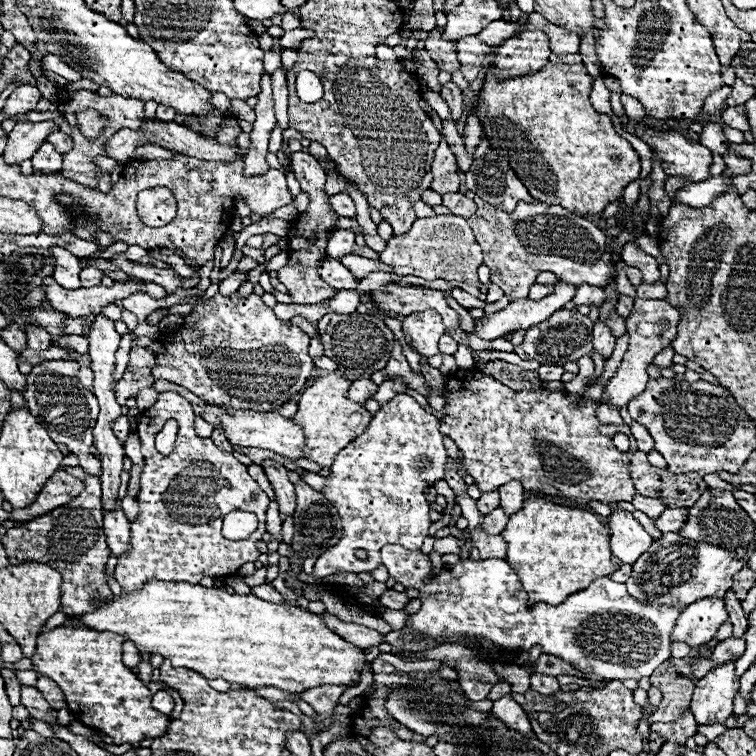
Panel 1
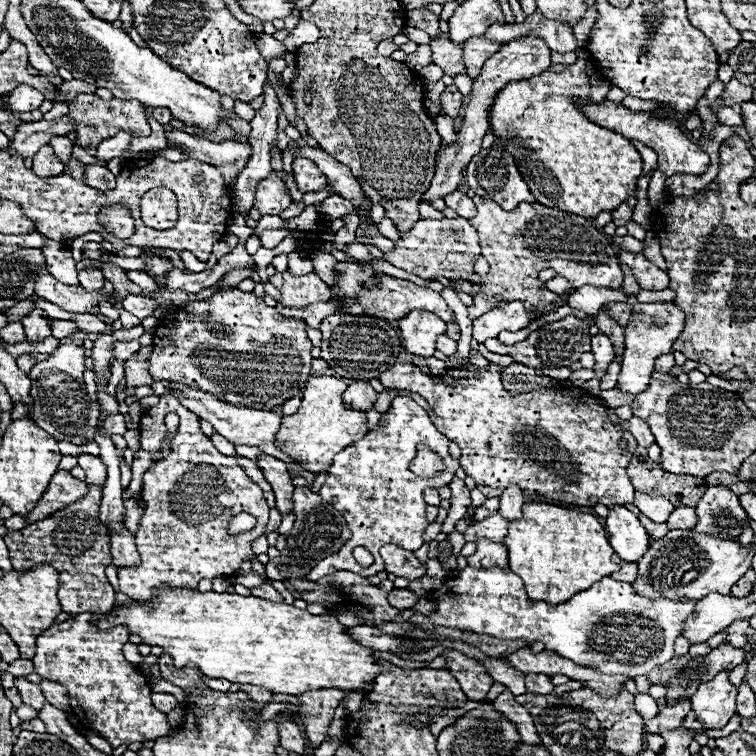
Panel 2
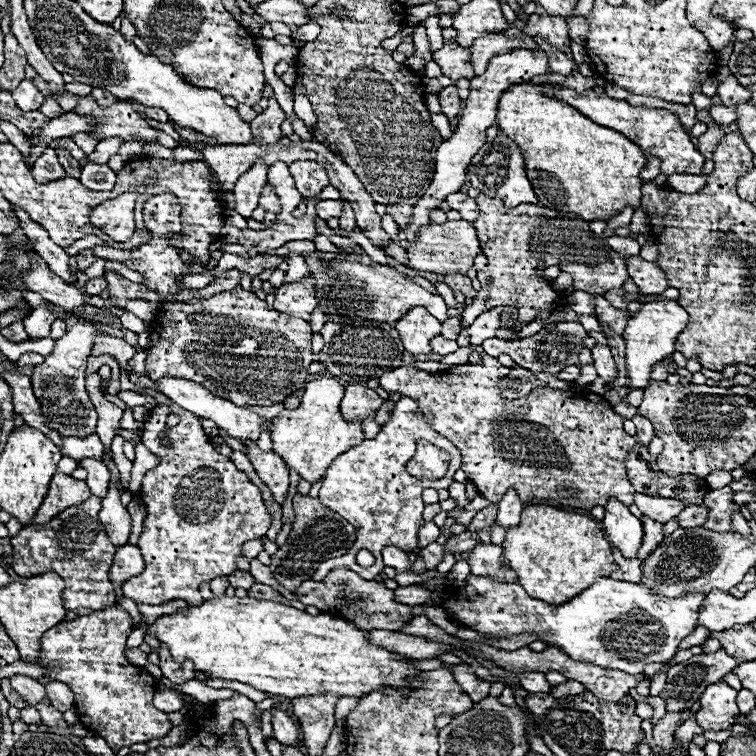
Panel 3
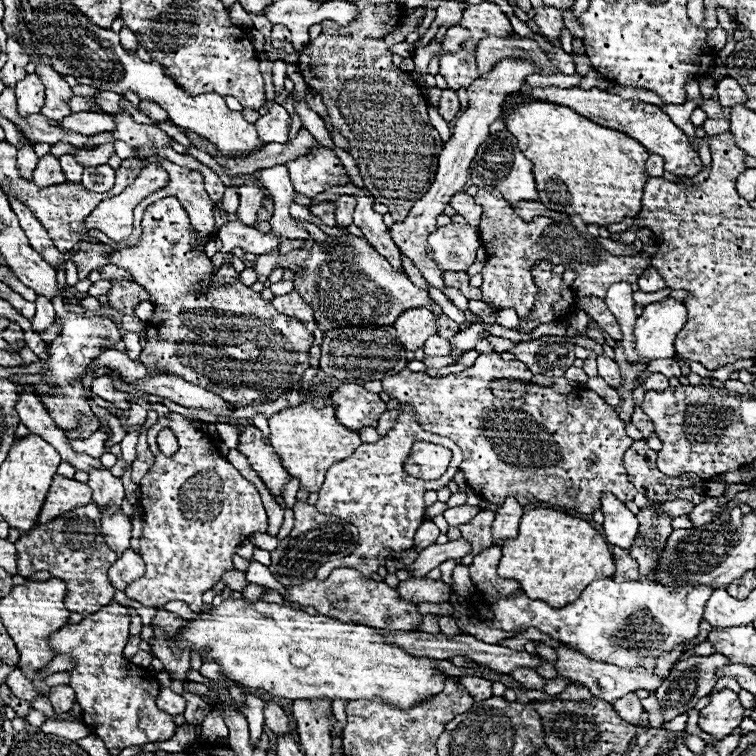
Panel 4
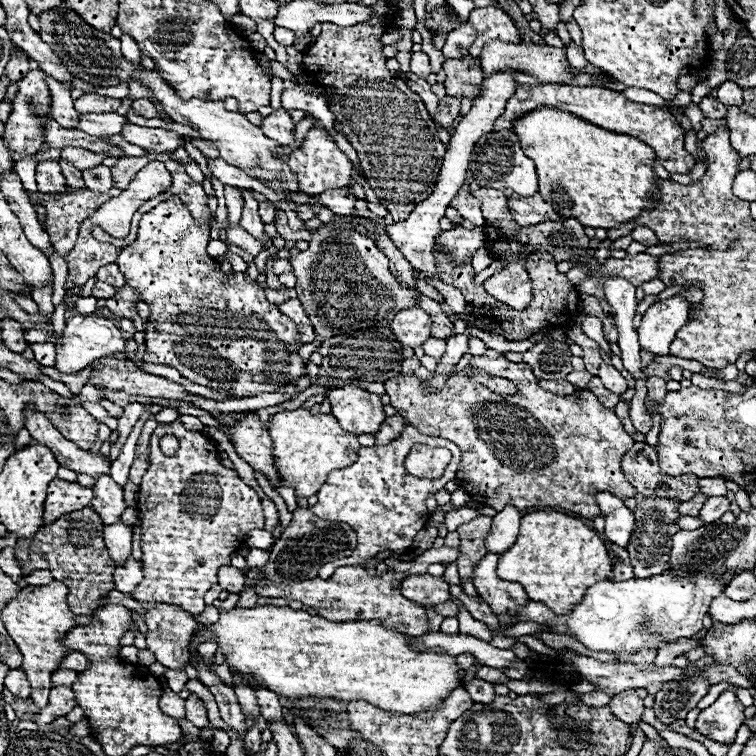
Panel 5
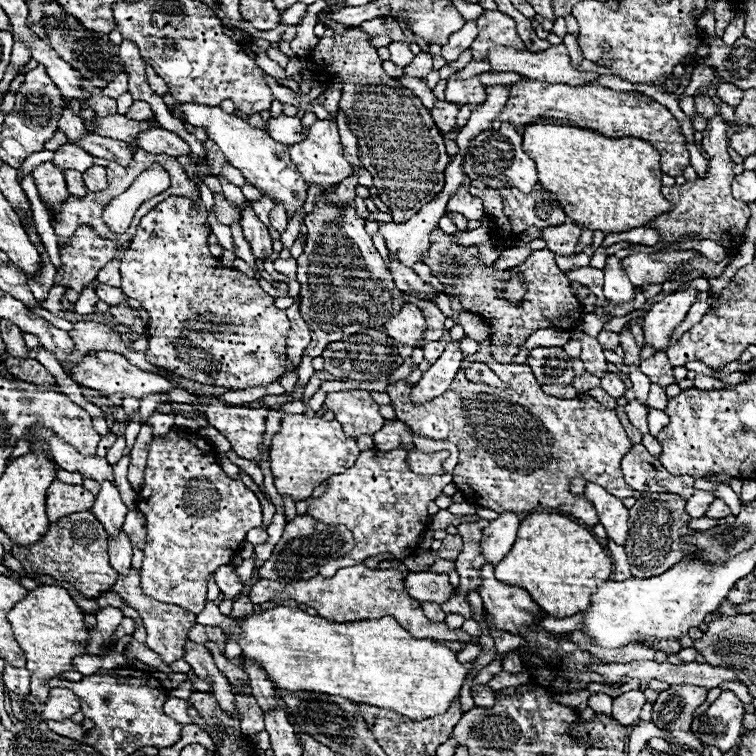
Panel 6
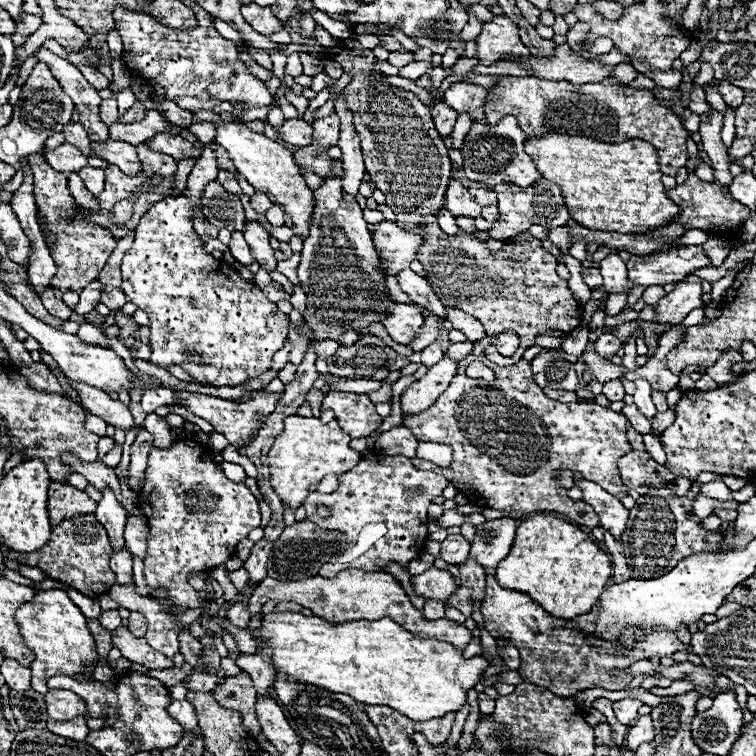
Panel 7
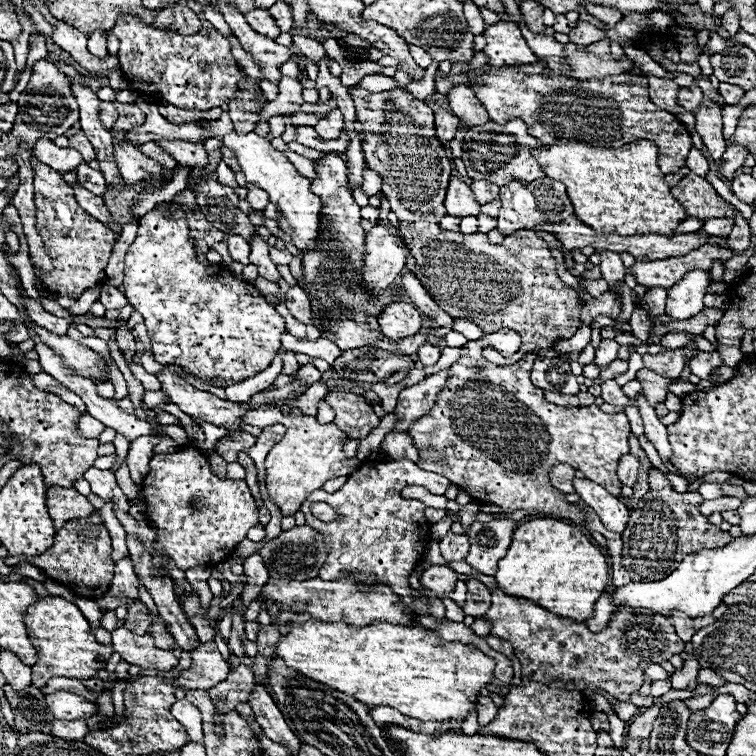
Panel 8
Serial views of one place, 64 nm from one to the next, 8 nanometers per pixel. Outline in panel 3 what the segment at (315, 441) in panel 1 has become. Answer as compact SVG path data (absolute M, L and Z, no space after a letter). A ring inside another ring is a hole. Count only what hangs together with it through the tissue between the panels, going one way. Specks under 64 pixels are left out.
M318 378L306 384L306 392L296 410L282 410L276 418L272 418L272 450L280 454L288 468L296 470L302 480L314 484L324 478L328 464L336 460L336 456L348 452L362 436L360 422L346 422L340 416L340 400L344 386L336 378Z

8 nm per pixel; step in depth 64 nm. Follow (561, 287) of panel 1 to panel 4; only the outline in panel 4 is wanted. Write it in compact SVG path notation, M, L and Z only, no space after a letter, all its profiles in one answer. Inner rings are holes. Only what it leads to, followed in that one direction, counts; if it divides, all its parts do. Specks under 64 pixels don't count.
M472 324L468 330L458 332L458 334L450 340L450 348L452 348L452 350L450 350L450 356L460 356L460 354L472 350L474 344L476 344L480 338L488 336L488 332L484 330L484 326L486 326L486 324Z

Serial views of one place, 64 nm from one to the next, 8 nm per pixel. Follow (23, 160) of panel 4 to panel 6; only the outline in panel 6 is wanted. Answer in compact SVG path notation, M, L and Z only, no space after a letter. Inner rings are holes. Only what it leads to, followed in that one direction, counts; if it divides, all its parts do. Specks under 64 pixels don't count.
M28 174L24 180L22 180L22 188L24 192L28 194L28 200L32 204L32 212L34 212L34 224L36 224L36 230L46 246L46 252L52 260L52 264L56 268L60 268L60 258L58 258L58 238L54 234L54 228L52 228L52 222L50 222L50 216L42 204L42 200L38 198L38 192L36 192L36 186L34 186L34 180L32 176Z

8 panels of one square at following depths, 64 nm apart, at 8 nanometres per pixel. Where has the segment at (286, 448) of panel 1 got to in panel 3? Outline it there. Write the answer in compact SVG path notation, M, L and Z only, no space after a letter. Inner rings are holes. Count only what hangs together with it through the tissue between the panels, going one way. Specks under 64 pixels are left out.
M160 378L156 382L154 390L160 392L160 394L164 394L164 396L168 396L172 402L176 402L178 406L182 406L184 410L194 412L200 418L208 418L208 420L216 422L218 428L226 430L228 436L234 436L240 442L244 442L244 440L258 440L258 436L260 436L260 424L262 422L266 422L270 426L270 422L264 420L262 416L258 416L254 412L248 412L246 408L238 408L232 402L228 402L228 400L224 400L220 396L214 396L204 386L200 386L196 382L190 382L190 380L184 380L184 378Z

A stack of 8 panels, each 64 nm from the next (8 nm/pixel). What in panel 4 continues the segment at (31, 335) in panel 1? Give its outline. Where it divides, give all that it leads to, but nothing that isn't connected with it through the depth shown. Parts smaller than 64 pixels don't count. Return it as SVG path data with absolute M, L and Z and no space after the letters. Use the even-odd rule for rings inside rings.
M36 296L36 314L34 314L34 318L30 322L32 322L32 328L36 332L46 330L54 322L54 308L52 308L50 298Z

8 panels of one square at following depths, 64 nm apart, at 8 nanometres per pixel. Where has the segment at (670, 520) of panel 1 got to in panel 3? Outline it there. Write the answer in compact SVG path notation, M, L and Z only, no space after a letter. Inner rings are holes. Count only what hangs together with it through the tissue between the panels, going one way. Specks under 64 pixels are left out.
M692 504L692 506L686 506L682 510L682 514L678 514L678 522L682 528L688 528L688 526L702 526L706 522L706 516L708 516L708 506L704 504Z

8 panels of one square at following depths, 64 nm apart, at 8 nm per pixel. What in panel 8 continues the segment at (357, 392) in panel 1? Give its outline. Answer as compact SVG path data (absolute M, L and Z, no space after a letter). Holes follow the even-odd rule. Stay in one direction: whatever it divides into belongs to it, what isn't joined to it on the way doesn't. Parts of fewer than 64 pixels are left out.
M330 392L324 400L336 412L334 424L348 438L364 438L380 422L380 418L374 414L372 406L364 400L364 396L350 392Z

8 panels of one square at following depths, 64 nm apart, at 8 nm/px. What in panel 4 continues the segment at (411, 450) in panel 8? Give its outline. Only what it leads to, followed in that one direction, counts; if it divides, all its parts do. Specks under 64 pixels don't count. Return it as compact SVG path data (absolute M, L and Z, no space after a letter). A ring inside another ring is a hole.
M386 410L382 416L380 416L380 420L378 420L378 434L380 436L384 436L388 430L392 430L394 428L394 424L396 424L396 420L398 420L398 416L400 416L400 410Z

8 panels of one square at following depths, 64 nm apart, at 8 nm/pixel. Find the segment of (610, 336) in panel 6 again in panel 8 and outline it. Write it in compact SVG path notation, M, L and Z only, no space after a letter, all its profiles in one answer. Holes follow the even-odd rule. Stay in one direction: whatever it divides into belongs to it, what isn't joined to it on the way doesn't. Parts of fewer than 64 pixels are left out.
M602 340L600 348L596 350L594 364L596 364L596 366L600 366L600 368L606 368L612 360L616 360L618 348L620 348L620 344L616 344L614 340Z

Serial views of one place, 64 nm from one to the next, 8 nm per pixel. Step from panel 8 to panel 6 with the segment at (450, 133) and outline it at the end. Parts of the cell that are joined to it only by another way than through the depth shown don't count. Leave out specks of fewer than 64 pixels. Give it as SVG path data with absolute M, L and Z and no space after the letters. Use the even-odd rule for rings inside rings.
M436 102L434 104L434 108L432 108L432 118L434 118L434 122L436 122L436 126L438 126L438 130L442 132L442 134L446 134L446 132L450 132L452 128L454 128L454 122L456 122L456 116L458 116L458 106L456 104L450 104L450 102Z

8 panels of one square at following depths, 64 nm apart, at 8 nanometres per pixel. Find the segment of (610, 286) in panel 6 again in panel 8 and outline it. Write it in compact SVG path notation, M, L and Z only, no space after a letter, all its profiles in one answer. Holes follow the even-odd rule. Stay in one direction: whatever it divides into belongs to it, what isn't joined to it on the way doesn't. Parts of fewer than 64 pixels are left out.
M596 248L596 252L600 254L602 262L600 262L600 268L602 268L602 278L610 284L610 286L616 286L624 280L626 276L626 268L620 260L620 256L616 252L610 252L610 250L602 250L602 248Z

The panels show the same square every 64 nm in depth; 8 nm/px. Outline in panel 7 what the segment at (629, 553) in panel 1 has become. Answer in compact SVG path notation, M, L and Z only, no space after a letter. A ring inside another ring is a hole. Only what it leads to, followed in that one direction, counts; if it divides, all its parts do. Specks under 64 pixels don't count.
M580 480L578 486L582 490L582 500L590 504L600 516L602 528L606 528L612 536L620 538L628 522L628 510L622 506L622 502L590 480Z

